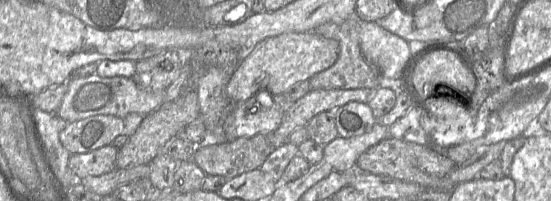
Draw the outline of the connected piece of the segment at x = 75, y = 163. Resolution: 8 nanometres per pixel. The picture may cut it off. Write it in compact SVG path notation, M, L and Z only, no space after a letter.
M105 145L88 153L70 154L68 166L80 178L99 176L115 169L117 155L115 146Z

